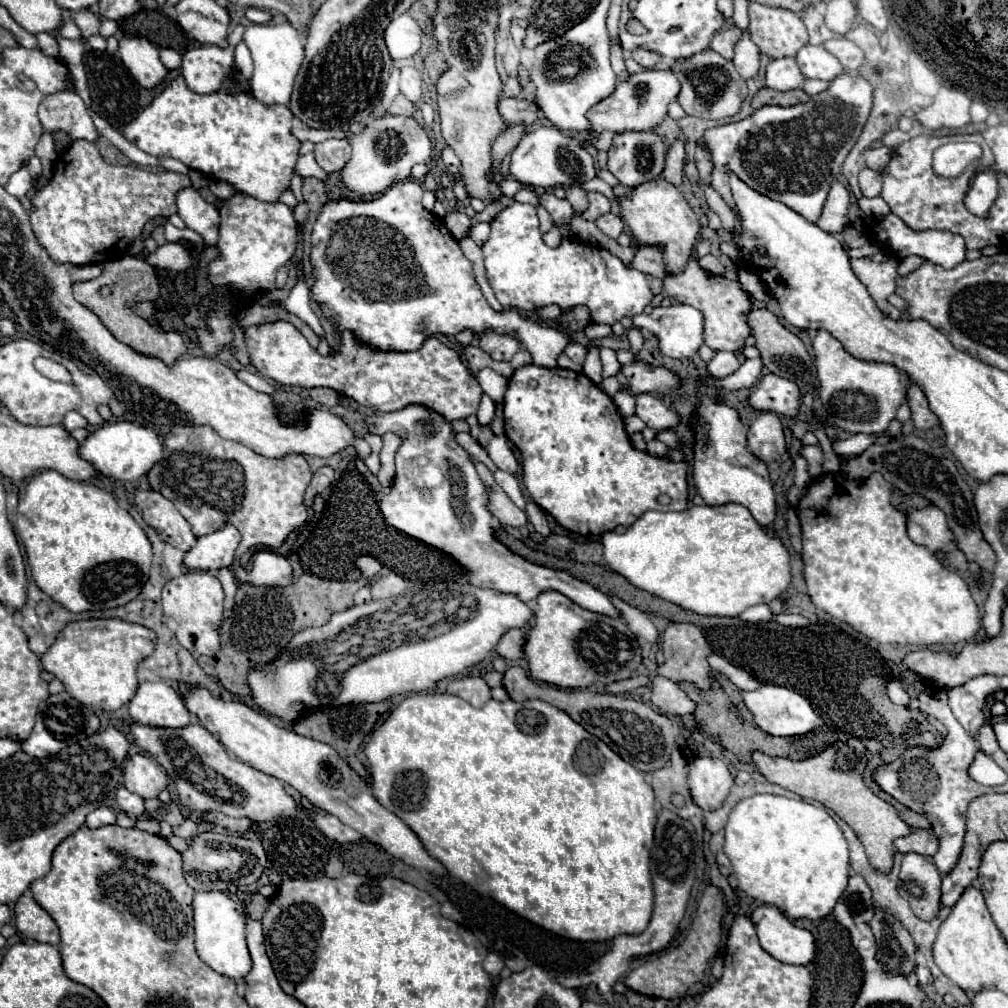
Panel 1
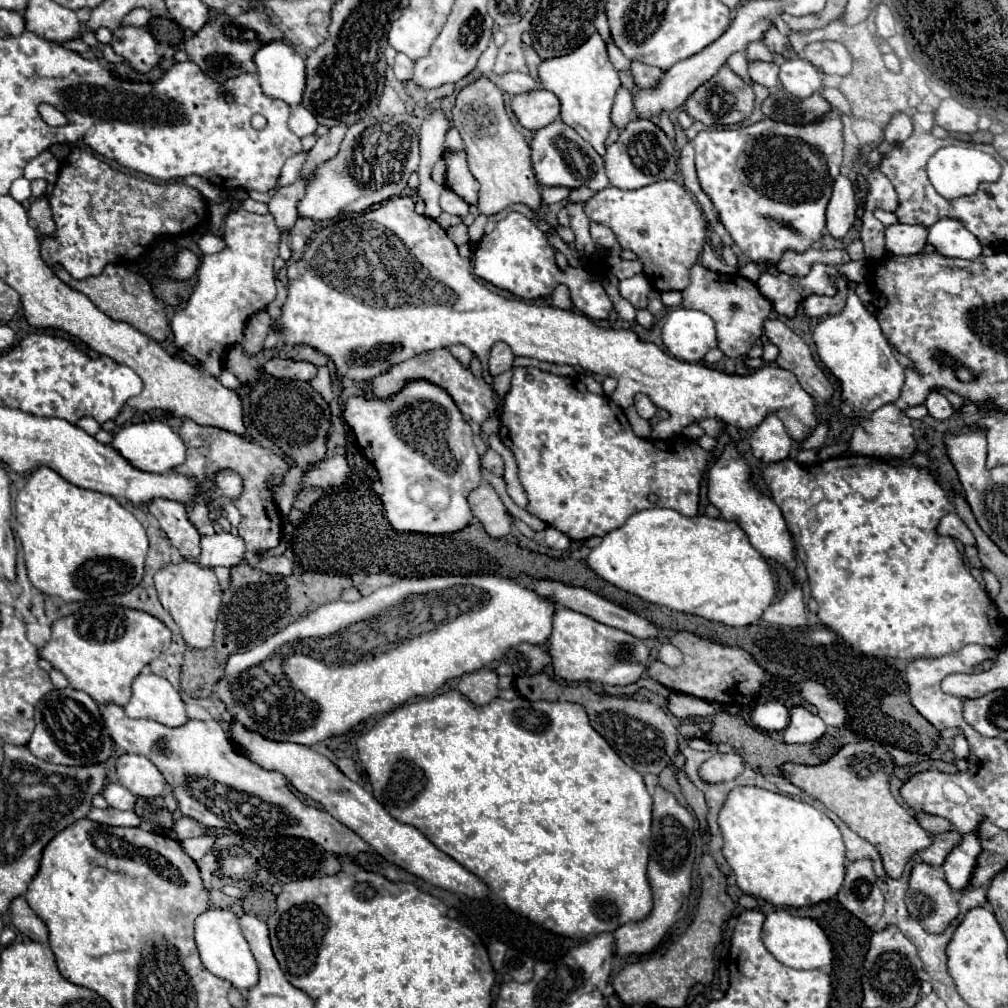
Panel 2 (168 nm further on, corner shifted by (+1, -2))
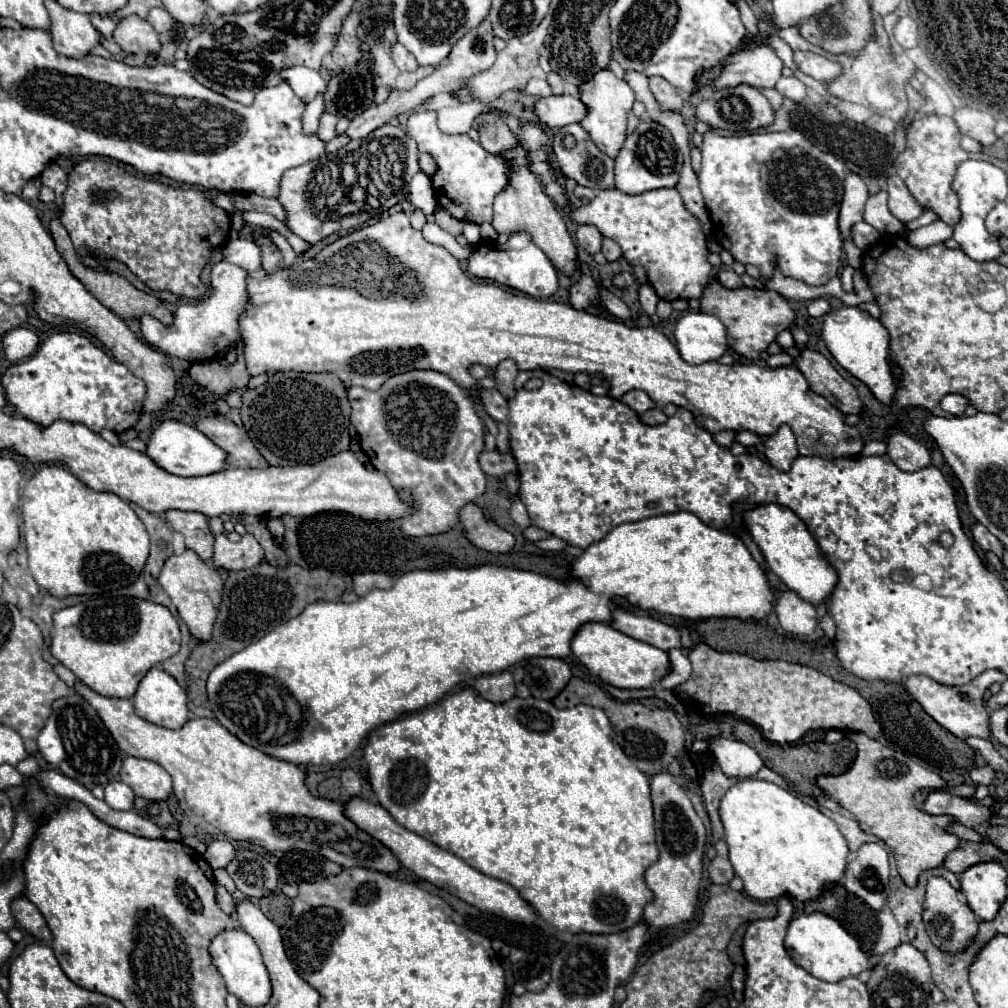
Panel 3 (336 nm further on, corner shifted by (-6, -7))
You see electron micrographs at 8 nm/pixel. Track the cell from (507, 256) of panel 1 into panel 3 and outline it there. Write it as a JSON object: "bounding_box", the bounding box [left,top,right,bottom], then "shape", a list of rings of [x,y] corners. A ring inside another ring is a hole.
{"bounding_box":[467,231,559,299],"shape":[[[523,231],[509,237],[505,245],[499,243],[479,243],[469,259],[467,259],[467,271],[481,279],[491,279],[499,285],[507,285],[511,289],[517,289],[521,293],[534,297],[535,299],[547,299],[559,288],[558,272],[555,271],[553,263],[547,259],[547,255],[531,241],[531,237]]]}

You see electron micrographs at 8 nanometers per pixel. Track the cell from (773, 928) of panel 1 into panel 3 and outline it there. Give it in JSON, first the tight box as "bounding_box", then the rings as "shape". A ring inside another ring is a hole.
{"bounding_box":[785,911,873,983],"shape":[[[819,911],[795,917],[791,921],[785,937],[785,947],[797,965],[801,965],[805,971],[809,971],[813,977],[821,981],[835,983],[847,977],[857,977],[859,973],[873,969],[871,957],[869,953],[863,951],[859,939],[853,933],[849,933],[839,921]]]}

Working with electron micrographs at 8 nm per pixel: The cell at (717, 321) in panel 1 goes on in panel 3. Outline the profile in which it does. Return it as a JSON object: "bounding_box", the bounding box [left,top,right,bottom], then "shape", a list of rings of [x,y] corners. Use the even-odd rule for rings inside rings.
{"bounding_box":[701,281,795,361],"shape":[[[713,281],[701,299],[701,311],[711,313],[723,321],[727,327],[729,347],[739,355],[757,361],[761,353],[777,339],[777,335],[795,325],[795,313],[785,297],[769,289],[725,289],[719,281]]]}

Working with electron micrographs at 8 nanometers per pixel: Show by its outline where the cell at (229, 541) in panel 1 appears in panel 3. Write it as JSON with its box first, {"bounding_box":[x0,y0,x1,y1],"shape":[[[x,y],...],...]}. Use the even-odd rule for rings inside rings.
{"bounding_box":[215,535,263,571],"shape":[[[227,535],[215,537],[215,567],[225,567],[227,571],[233,569],[251,569],[263,561],[263,549],[253,535],[243,535],[241,541],[233,543]]]}

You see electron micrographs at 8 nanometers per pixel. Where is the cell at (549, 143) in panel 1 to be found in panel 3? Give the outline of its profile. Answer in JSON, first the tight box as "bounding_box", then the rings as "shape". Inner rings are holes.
{"bounding_box":[553,123,615,189],"shape":[[[579,123],[567,125],[555,133],[553,153],[555,153],[555,159],[557,159],[563,175],[575,179],[579,185],[585,185],[591,189],[613,187],[613,165],[615,165],[615,161],[597,149],[597,145],[591,141],[587,131]]]}

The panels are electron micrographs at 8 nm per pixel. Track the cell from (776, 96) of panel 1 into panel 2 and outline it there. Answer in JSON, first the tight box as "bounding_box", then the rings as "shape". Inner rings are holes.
{"bounding_box":[762,90,830,124],"shape":[[[776,90],[770,92],[770,96],[762,102],[764,116],[786,124],[808,124],[828,110],[830,104],[820,94],[812,94],[808,98],[796,98],[786,90]]]}

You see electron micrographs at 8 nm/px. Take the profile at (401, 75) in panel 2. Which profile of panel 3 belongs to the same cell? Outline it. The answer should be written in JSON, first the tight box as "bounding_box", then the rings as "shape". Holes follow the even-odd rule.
{"bounding_box":[391,43,417,71],"shape":[[[393,43],[391,45],[391,57],[399,65],[401,71],[413,71],[413,69],[417,69],[415,57],[401,43]]]}

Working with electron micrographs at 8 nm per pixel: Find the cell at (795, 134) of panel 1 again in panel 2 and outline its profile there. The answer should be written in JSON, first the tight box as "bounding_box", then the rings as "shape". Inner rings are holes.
{"bounding_box":[692,108,844,262],"shape":[[[832,108],[828,114],[824,114],[824,118],[820,118],[820,122],[812,122],[808,126],[792,126],[764,118],[755,124],[734,130],[706,130],[700,132],[692,140],[692,144],[696,150],[696,172],[700,186],[714,202],[716,210],[720,212],[722,224],[730,232],[732,240],[742,248],[746,260],[778,262],[786,248],[806,250],[812,246],[812,242],[822,238],[822,230],[826,226],[824,210],[830,200],[834,176],[838,176],[842,164],[844,138],[840,110]]]}

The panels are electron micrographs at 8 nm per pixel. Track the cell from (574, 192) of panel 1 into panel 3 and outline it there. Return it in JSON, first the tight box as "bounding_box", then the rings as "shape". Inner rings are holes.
{"bounding_box":[577,225,603,255],"shape":[[[579,225],[577,227],[577,243],[589,255],[595,255],[601,251],[601,241],[603,241],[603,235],[599,233],[597,227],[593,227],[593,225]]]}

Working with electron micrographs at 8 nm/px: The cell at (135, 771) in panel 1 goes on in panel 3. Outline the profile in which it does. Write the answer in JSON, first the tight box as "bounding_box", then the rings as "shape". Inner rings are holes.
{"bounding_box":[121,757,171,799],"shape":[[[125,757],[121,767],[121,781],[143,799],[167,799],[171,793],[169,773],[155,761]]]}

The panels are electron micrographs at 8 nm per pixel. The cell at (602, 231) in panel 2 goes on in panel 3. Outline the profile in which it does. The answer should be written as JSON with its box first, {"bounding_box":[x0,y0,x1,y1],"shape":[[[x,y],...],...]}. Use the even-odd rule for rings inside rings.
{"bounding_box":[601,239,621,263],"shape":[[[603,239],[603,249],[601,249],[601,253],[605,255],[605,259],[607,259],[609,263],[613,263],[613,261],[617,261],[617,259],[621,257],[621,247],[619,247],[613,239]]]}

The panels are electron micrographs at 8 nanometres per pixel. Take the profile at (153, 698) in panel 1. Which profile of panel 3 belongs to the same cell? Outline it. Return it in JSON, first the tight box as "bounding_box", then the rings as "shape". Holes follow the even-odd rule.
{"bounding_box":[133,667,189,729],"shape":[[[153,667],[133,695],[135,713],[167,729],[179,729],[189,717],[185,689],[161,667]]]}

